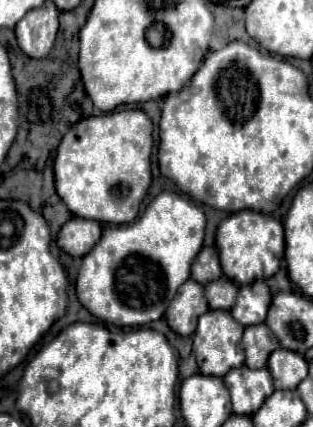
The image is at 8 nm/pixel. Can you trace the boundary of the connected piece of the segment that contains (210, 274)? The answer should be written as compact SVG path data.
M203 247L201 253L197 255L197 259L193 261L191 267L191 279L195 279L201 285L207 285L209 281L219 279L221 273L221 265L219 265L219 253L215 247Z

